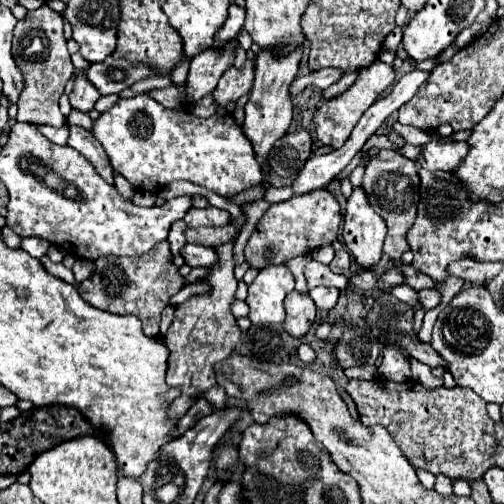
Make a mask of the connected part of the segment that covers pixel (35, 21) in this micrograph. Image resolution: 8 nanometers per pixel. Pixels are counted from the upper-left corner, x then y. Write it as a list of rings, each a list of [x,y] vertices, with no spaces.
[[[40,6],[26,14],[14,28],[14,42],[12,42],[12,56],[16,66],[24,76],[24,88],[18,96],[18,120],[20,122],[36,122],[48,126],[64,126],[66,116],[60,112],[58,100],[64,94],[66,82],[74,74],[74,66],[66,48],[66,38],[62,30],[62,16],[54,12],[50,6]]]

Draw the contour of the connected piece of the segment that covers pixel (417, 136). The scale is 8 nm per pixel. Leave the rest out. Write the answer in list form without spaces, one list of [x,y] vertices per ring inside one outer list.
[[[394,122],[394,130],[398,130],[398,134],[402,134],[402,138],[408,142],[408,144],[428,144],[430,140],[438,140],[438,142],[442,142],[442,140],[452,140],[450,136],[448,138],[434,138],[434,136],[430,136],[430,134],[426,134],[424,130],[420,132],[418,128],[410,128],[410,126],[404,126],[404,124],[400,124],[400,122]]]

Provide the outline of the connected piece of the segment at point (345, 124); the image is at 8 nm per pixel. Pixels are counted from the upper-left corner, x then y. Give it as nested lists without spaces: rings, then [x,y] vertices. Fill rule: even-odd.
[[[376,60],[376,62],[370,64],[368,68],[360,70],[356,82],[354,82],[344,94],[328,100],[328,102],[314,114],[312,122],[314,122],[316,138],[318,138],[322,144],[328,144],[328,146],[332,146],[332,148],[340,148],[340,146],[348,140],[348,136],[350,136],[352,128],[356,126],[356,122],[360,120],[360,116],[378,100],[378,96],[380,96],[392,82],[394,82],[394,68],[388,66],[388,64],[384,64],[384,62],[380,62],[380,60]]]

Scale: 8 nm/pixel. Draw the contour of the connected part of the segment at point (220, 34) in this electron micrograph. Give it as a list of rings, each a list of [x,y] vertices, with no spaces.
[[[232,4],[232,6],[230,6],[230,14],[228,14],[224,26],[222,26],[222,28],[216,32],[216,36],[214,36],[212,48],[224,48],[230,40],[236,40],[242,24],[244,24],[244,10],[242,10],[240,6]]]

